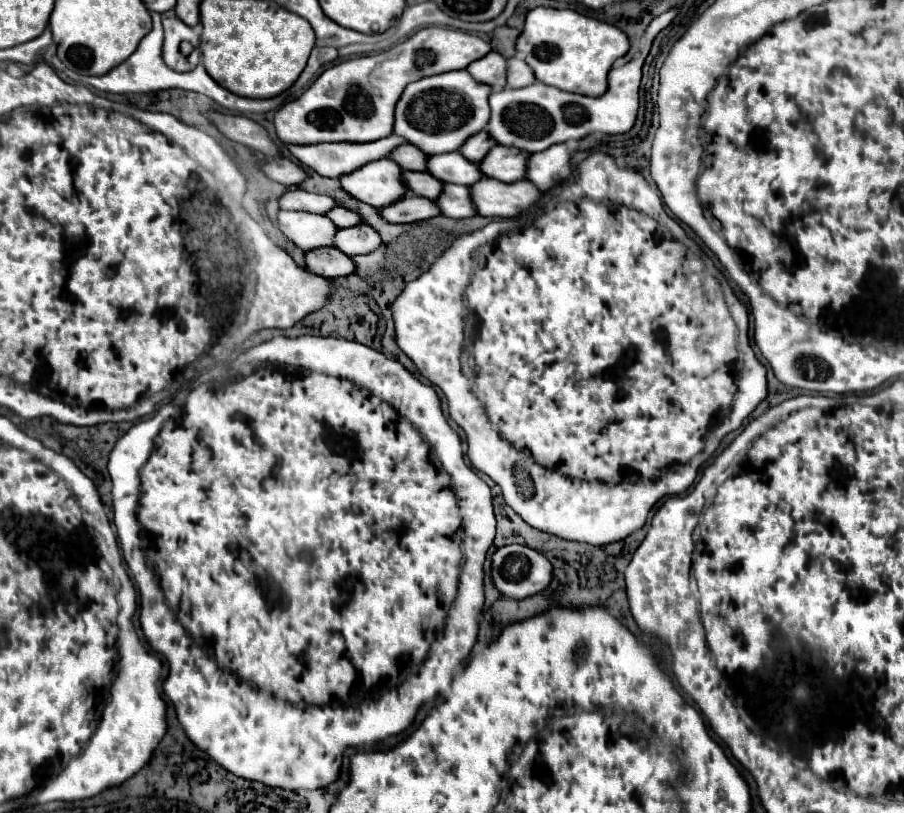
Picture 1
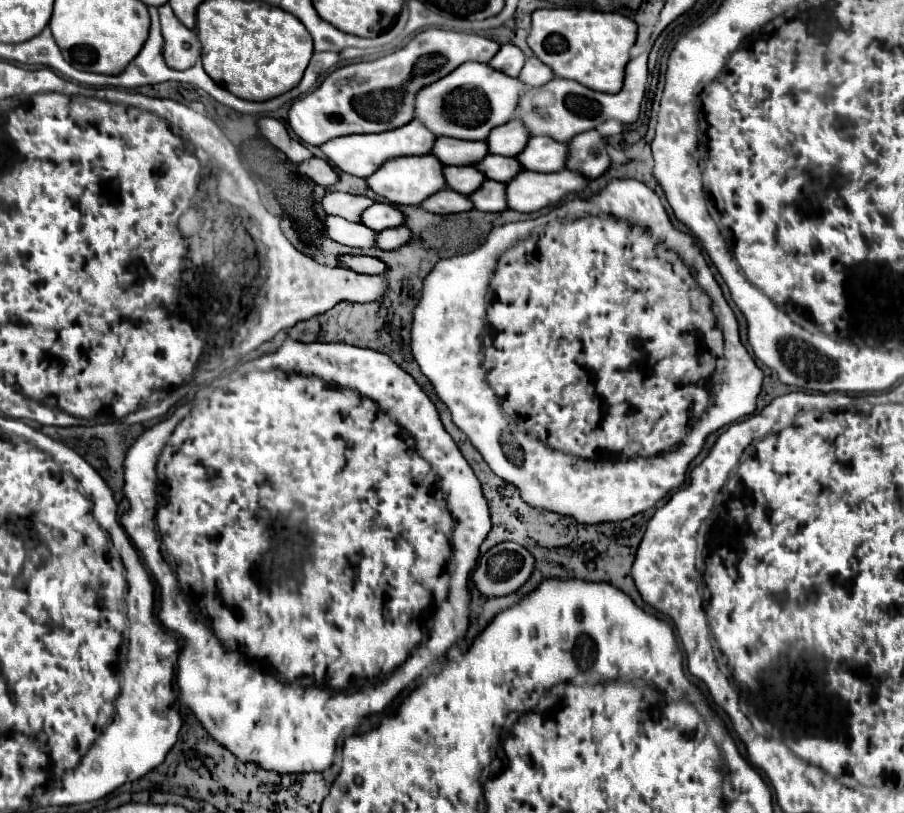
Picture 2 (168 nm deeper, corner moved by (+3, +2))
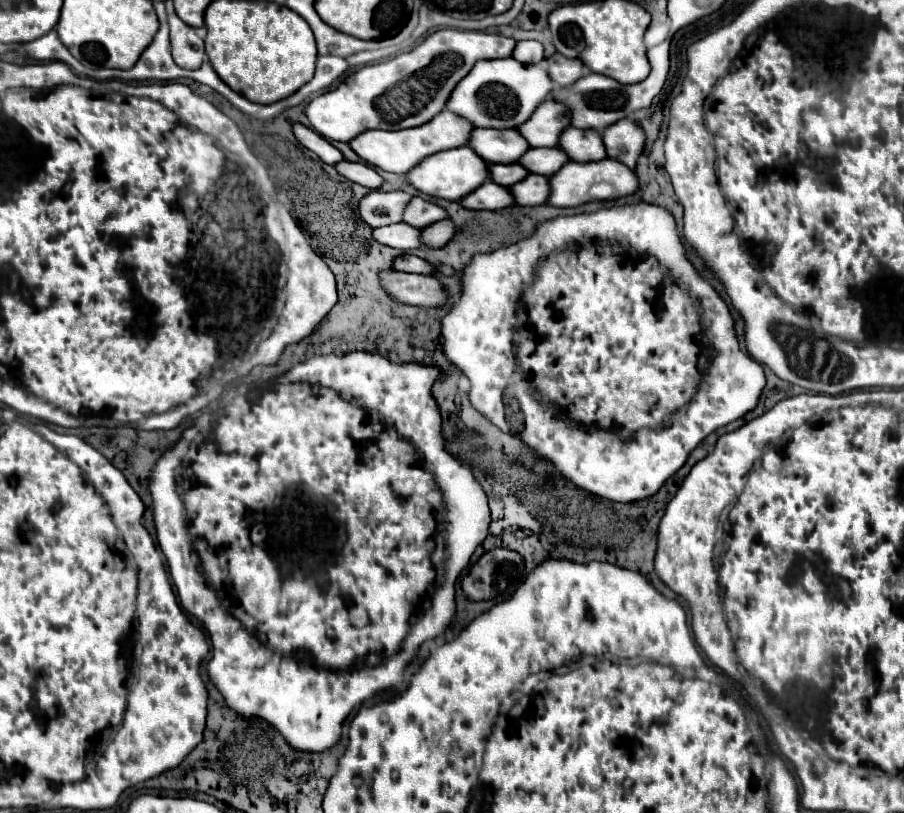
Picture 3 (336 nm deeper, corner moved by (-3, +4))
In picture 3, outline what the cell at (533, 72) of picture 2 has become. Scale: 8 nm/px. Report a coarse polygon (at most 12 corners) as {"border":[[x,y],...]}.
{"border":[[558,52],[544,60],[550,78],[572,86],[586,74],[580,58]]}

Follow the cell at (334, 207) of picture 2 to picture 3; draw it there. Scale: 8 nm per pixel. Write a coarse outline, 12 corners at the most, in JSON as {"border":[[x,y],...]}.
{"border":[[370,192],[360,218],[372,228],[402,222],[408,192]]}

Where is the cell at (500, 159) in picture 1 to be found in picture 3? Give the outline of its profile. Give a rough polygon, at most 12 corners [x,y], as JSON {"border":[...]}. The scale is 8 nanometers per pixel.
{"border":[[598,130],[562,132],[558,146],[576,162],[606,158]]}

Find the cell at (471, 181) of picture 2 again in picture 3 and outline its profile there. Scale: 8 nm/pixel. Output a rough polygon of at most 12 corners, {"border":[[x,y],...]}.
{"border":[[490,164],[490,180],[502,186],[522,182],[522,164]]}

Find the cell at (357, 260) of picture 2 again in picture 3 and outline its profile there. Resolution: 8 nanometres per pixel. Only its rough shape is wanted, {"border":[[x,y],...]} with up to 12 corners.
{"border":[[410,256],[396,258],[394,270],[434,274],[428,260]]}

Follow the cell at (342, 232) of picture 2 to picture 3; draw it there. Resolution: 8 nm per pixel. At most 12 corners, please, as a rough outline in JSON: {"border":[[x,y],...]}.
{"border":[[404,222],[372,230],[376,242],[422,248],[420,228]]}

